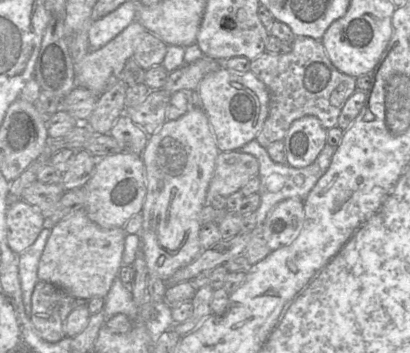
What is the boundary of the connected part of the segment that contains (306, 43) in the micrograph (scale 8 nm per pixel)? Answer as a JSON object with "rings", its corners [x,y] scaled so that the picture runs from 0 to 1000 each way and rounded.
{"rings":[[[722,102],[705,150],[641,147],[610,176],[610,204],[649,244],[656,261],[654,329],[624,385],[624,399],[651,419],[671,399],[690,399],[707,354],[741,329],[766,329],[800,368],[822,357],[824,331],[844,286],[871,255],[868,221],[827,201],[805,173],[780,113],[756,105]]]}

